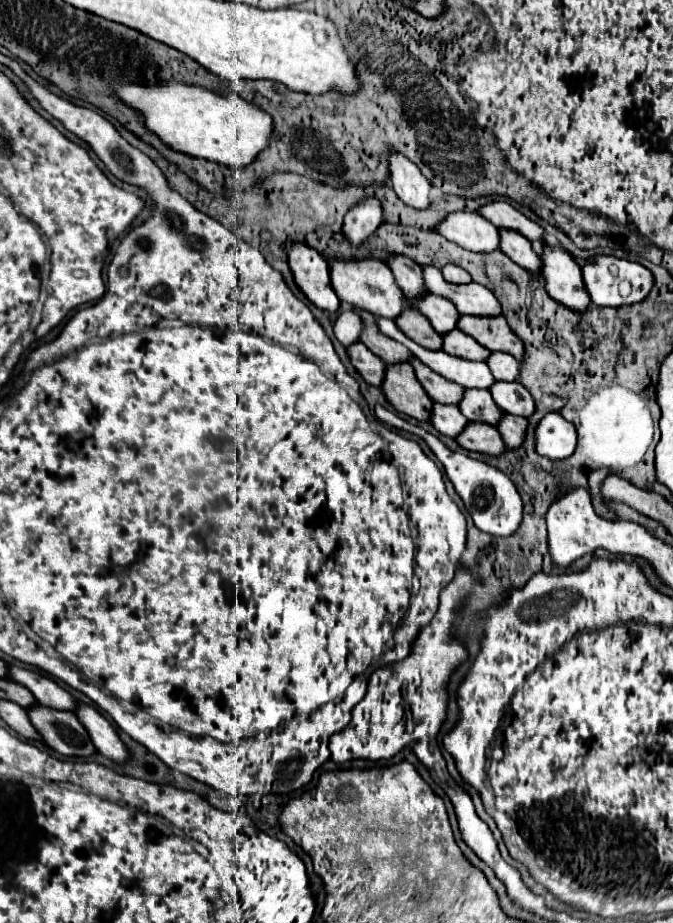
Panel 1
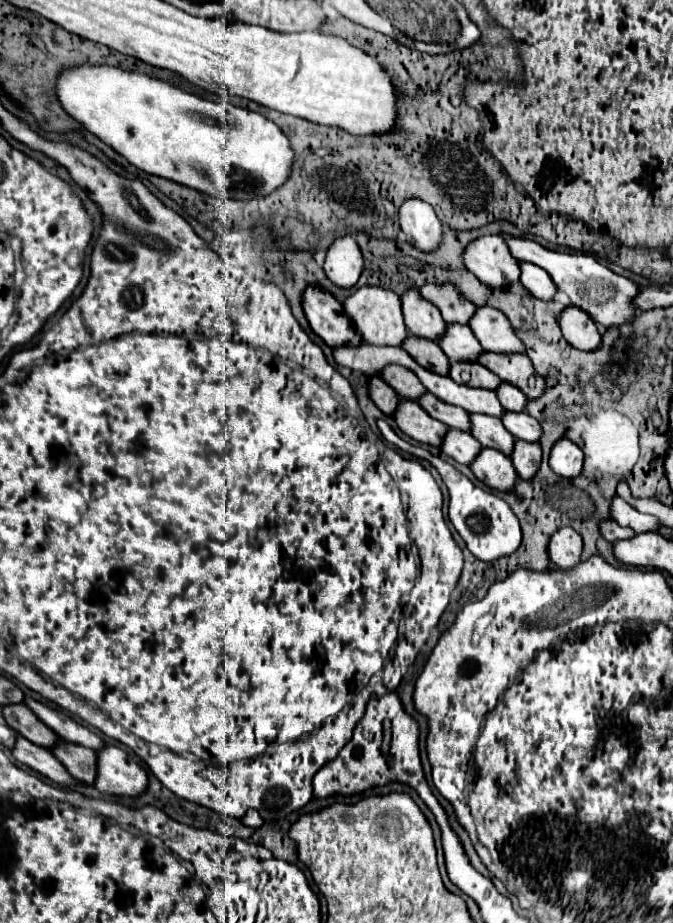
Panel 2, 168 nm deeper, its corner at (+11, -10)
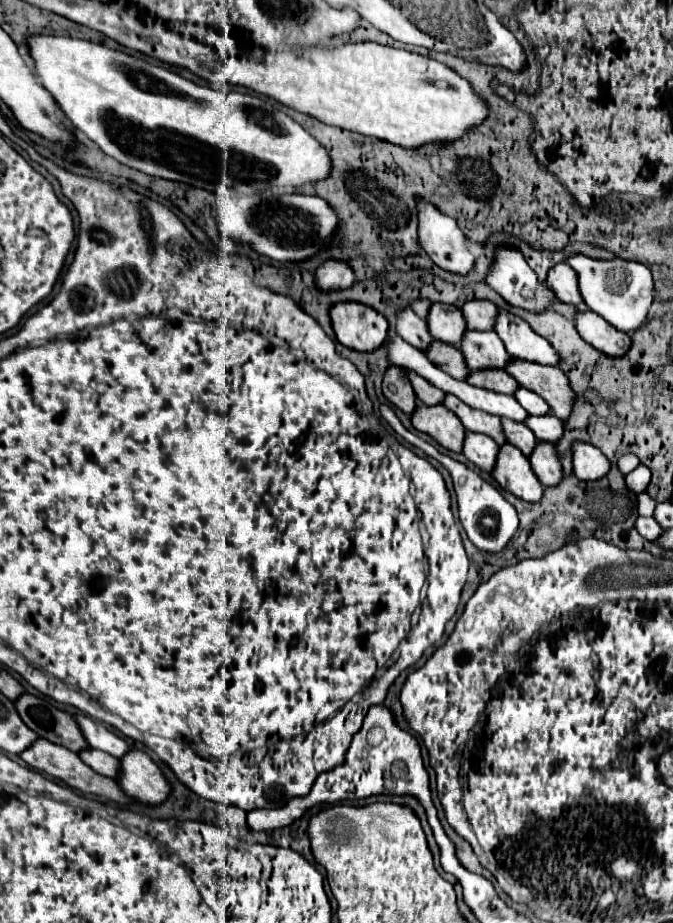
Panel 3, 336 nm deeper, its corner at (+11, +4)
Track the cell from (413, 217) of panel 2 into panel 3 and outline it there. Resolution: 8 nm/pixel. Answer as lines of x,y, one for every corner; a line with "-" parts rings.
421,202
419,246
447,272
467,276
475,264
475,256
469,252
465,234
457,222
439,210
433,210
433,206
425,206
425,202

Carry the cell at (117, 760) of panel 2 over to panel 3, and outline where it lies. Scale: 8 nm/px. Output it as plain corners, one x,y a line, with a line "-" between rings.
131,750
121,758
121,776
119,776
119,786
129,794
131,798
159,806
167,800
171,794
171,786
165,780
161,768
145,754
139,750

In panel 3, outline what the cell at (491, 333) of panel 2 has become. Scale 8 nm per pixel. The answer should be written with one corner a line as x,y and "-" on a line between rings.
499,308
495,332
505,342
509,354
513,354
519,360
535,362
541,366
557,366
561,362
561,356
545,338
535,334
531,326
527,326
519,316
503,308

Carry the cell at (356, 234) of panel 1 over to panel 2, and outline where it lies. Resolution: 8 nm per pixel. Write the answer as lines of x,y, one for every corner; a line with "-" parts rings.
353,234
335,238
335,242
327,250
323,268
331,282
341,288
351,288
357,284
363,270
363,254

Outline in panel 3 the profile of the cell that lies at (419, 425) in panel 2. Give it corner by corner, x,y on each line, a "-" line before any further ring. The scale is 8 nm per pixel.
417,406
415,414
411,416
413,426
429,434
437,444
451,452
463,452
463,440
465,440
465,428
461,426
461,420
447,410
445,406

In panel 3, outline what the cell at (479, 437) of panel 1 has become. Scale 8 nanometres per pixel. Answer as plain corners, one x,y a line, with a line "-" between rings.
513,444
501,446
493,478
499,482
503,490
515,494
525,502
541,502
543,498
543,486
531,470
527,456
521,454
521,450

